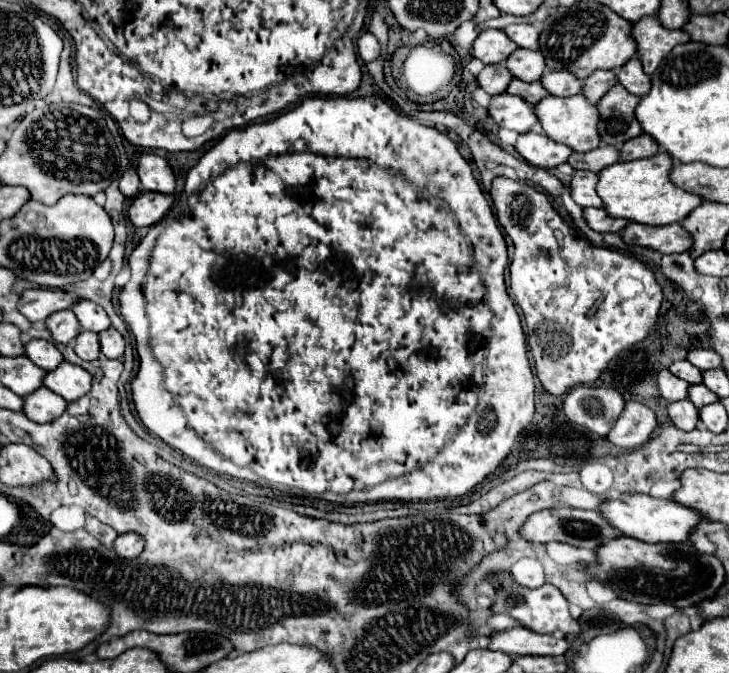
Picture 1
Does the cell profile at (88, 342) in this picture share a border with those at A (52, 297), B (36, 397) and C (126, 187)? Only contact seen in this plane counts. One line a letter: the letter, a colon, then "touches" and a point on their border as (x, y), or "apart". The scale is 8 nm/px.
A: apart
B: apart
C: apart

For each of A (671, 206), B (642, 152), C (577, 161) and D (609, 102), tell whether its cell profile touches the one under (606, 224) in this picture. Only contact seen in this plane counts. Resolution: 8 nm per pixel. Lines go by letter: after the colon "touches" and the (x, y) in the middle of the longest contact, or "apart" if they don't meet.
A: touches (613, 217)
B: apart
C: apart
D: apart

